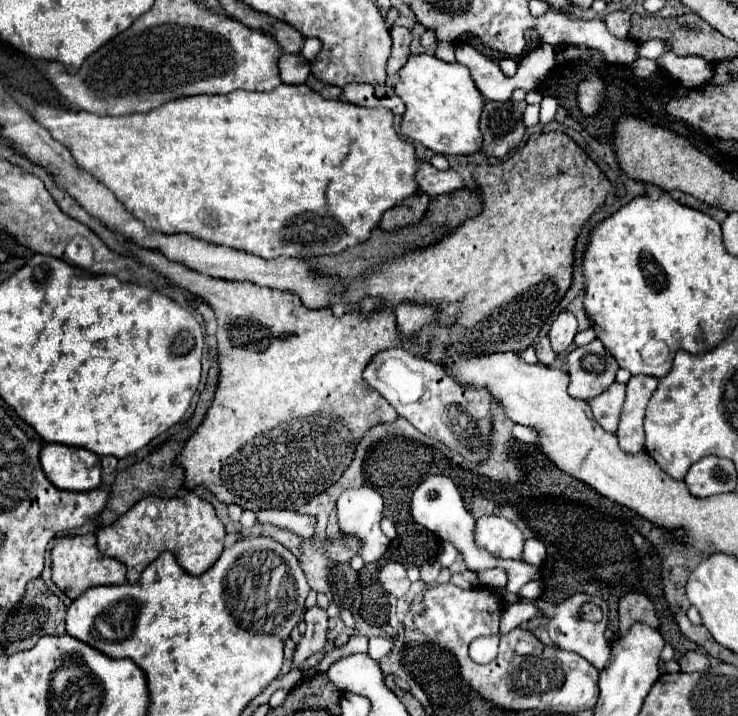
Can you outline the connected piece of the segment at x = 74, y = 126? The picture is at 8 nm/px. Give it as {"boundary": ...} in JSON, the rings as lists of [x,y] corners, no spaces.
{"boundary":[[[279,84],[271,92],[243,92],[235,90],[227,96],[191,96],[181,100],[171,100],[149,114],[131,114],[131,116],[97,116],[91,112],[73,112],[63,108],[53,108],[47,104],[37,104],[33,118],[43,124],[51,136],[61,142],[75,162],[91,172],[99,182],[107,184],[107,188],[119,198],[119,202],[139,218],[149,230],[157,230],[163,234],[179,234],[187,232],[191,236],[203,238],[207,242],[215,242],[221,246],[231,246],[237,250],[245,250],[249,254],[257,254],[261,258],[277,258],[277,256],[323,256],[323,254],[341,254],[343,250],[367,242],[371,230],[379,224],[381,216],[399,206],[403,200],[421,194],[415,174],[419,170],[419,160],[415,154],[415,146],[407,140],[401,140],[393,126],[393,112],[387,108],[363,108],[345,100],[325,100],[309,86],[287,86]]]}

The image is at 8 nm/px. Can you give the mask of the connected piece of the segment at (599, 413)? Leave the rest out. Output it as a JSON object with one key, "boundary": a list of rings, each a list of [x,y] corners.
{"boundary":[[[613,382],[603,394],[589,400],[595,420],[603,430],[617,432],[623,402],[625,402],[625,384],[619,384],[619,382]]]}

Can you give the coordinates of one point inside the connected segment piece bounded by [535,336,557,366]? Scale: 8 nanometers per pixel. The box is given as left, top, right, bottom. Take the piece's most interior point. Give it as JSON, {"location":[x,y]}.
{"location":[544,353]}

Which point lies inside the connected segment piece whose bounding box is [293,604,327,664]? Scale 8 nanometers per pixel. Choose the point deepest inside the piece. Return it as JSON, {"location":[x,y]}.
{"location":[315,636]}

